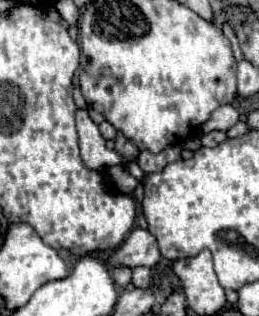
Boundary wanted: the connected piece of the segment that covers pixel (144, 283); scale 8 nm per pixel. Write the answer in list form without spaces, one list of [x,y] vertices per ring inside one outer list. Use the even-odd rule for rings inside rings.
[[[135,267],[131,283],[135,287],[139,287],[139,289],[149,289],[151,287],[151,269],[147,269],[147,267]]]

